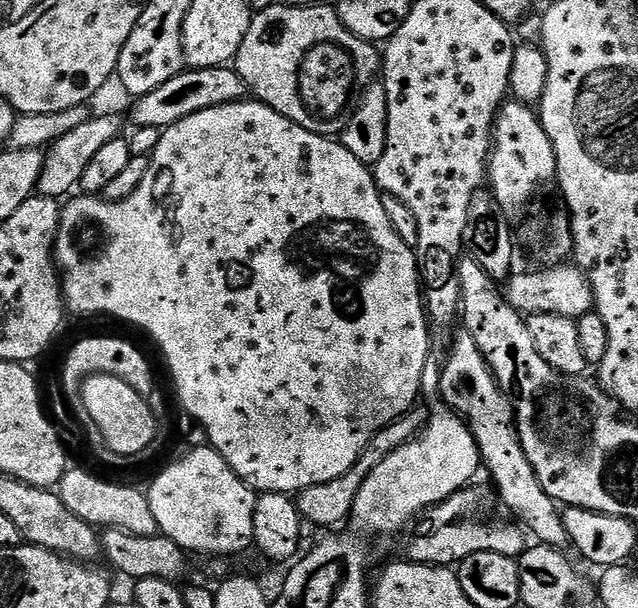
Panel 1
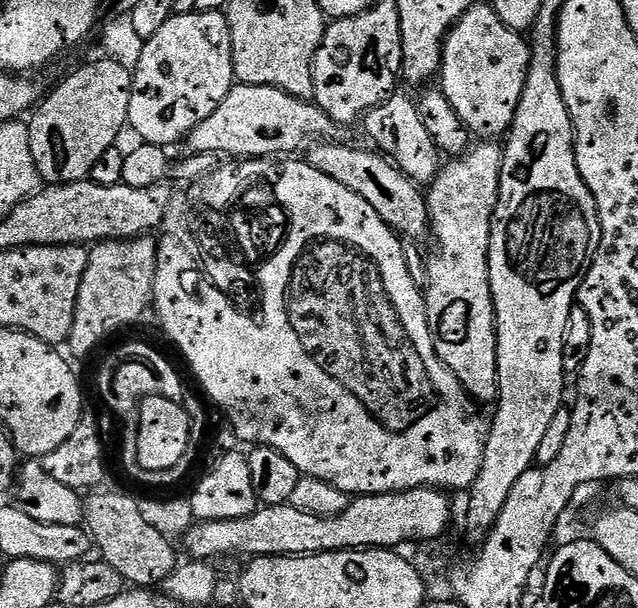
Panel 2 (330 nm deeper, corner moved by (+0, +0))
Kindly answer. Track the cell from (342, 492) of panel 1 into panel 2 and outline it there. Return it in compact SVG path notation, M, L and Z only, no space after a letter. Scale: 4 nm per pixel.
M480 142L469 147L463 156L449 159L436 175L436 179L426 188L426 199L428 201L428 222L430 225L431 239L436 239L436 253L427 257L428 265L428 286L423 289L424 305L428 311L428 325L430 334L434 342L434 350L438 354L440 361L452 371L454 378L458 378L460 385L465 392L472 397L477 405L491 405L498 396L498 342L496 341L496 311L492 301L492 291L490 290L490 270L488 269L488 259L490 258L490 230L492 229L492 219L494 210L498 206L498 194L500 193L500 175L502 174L502 162L504 161L504 149L496 142Z

